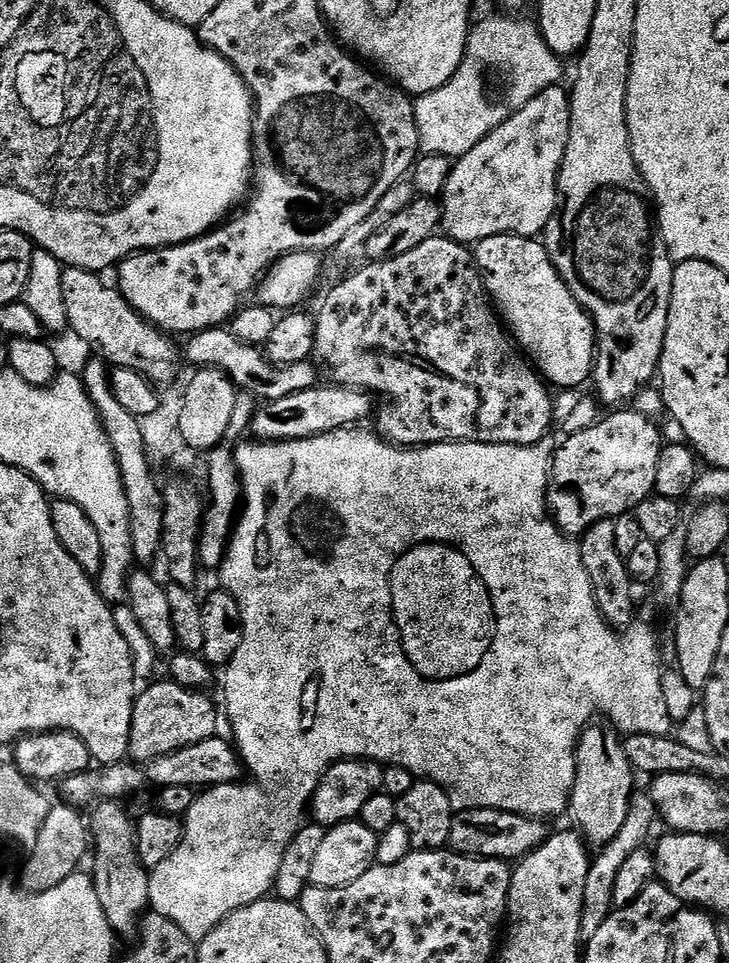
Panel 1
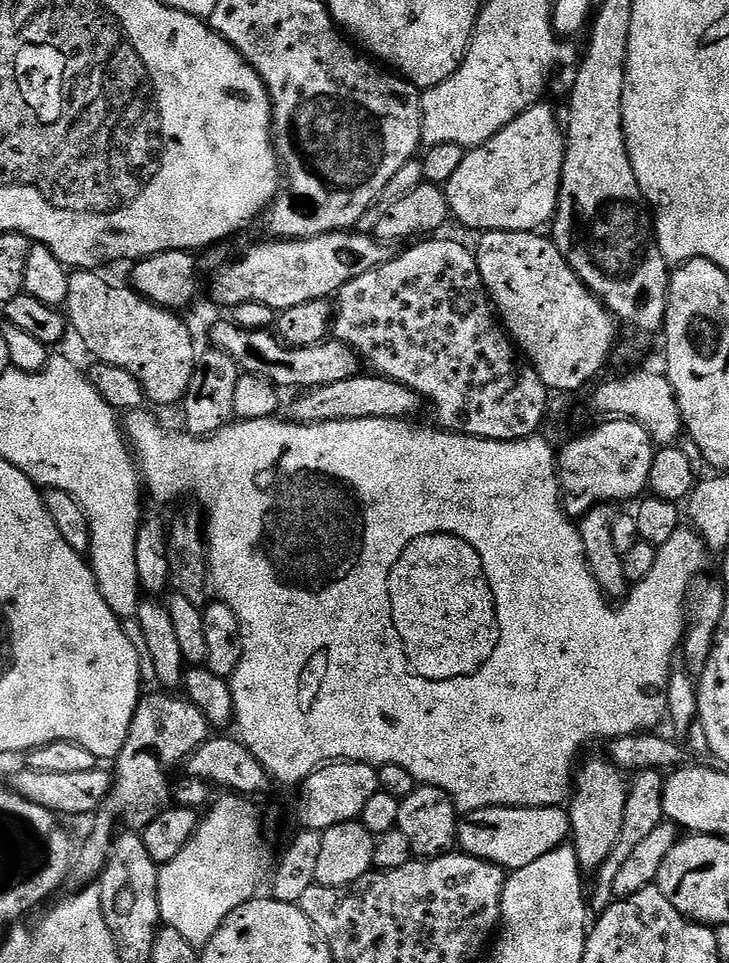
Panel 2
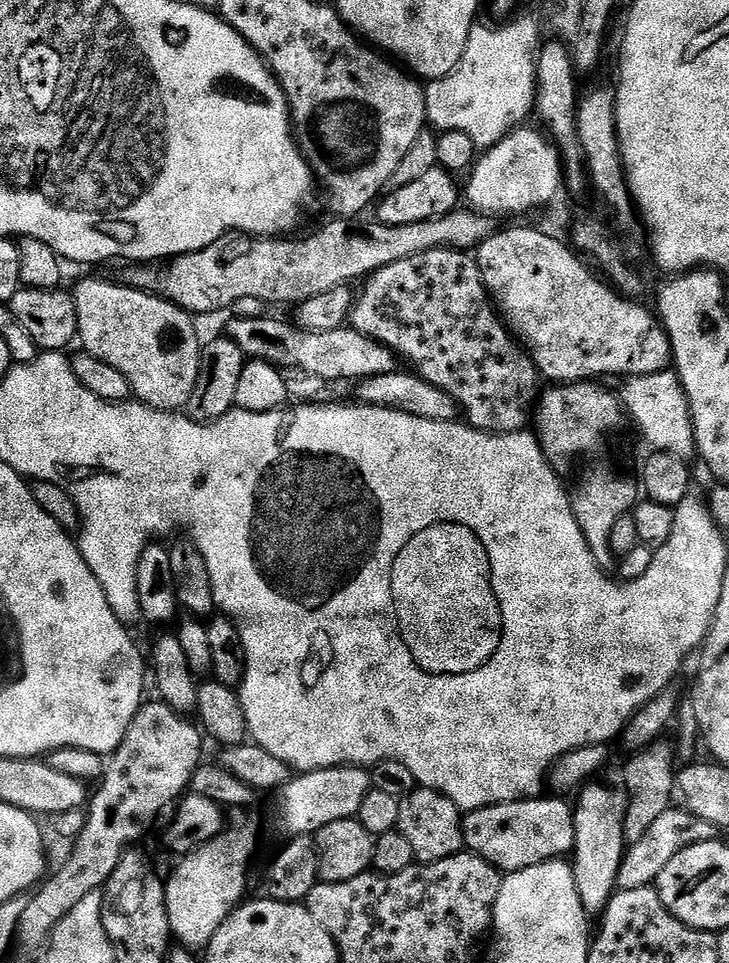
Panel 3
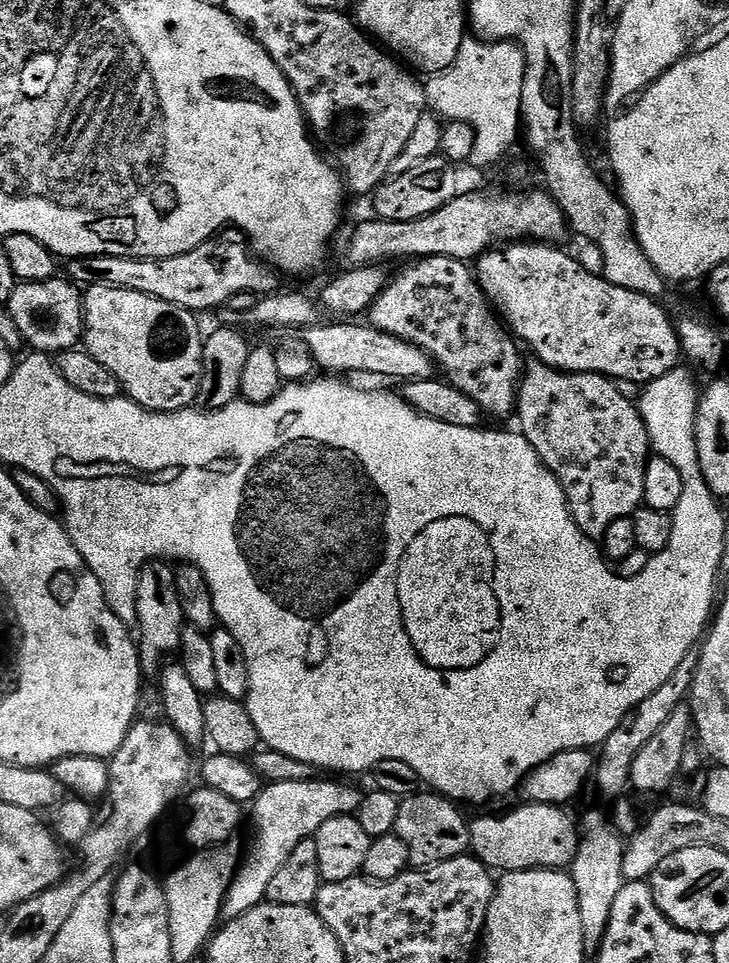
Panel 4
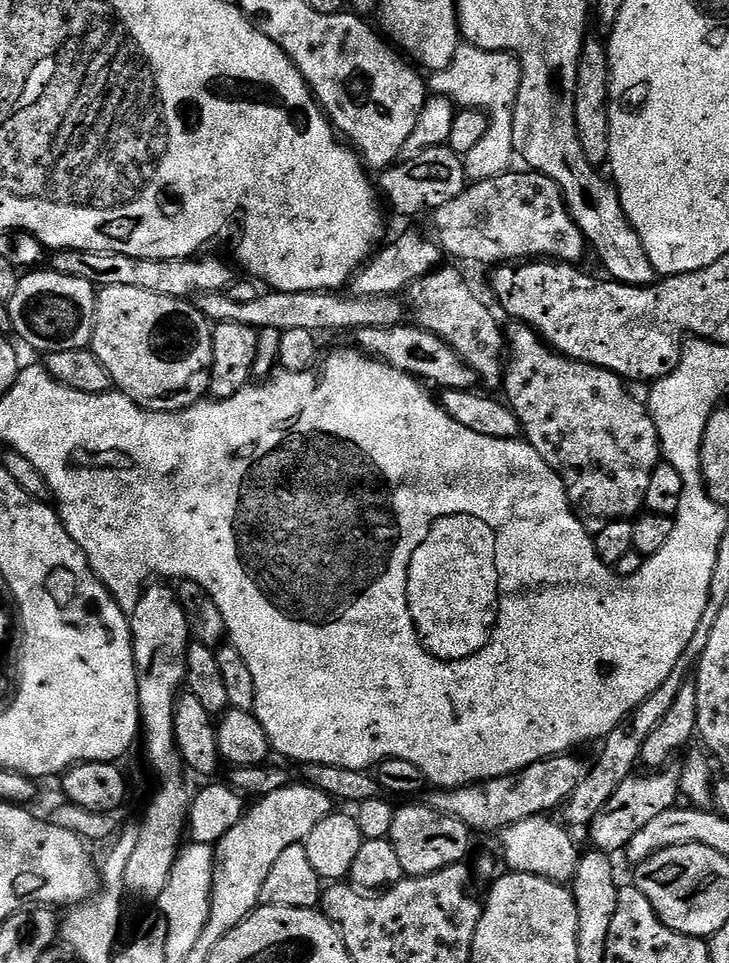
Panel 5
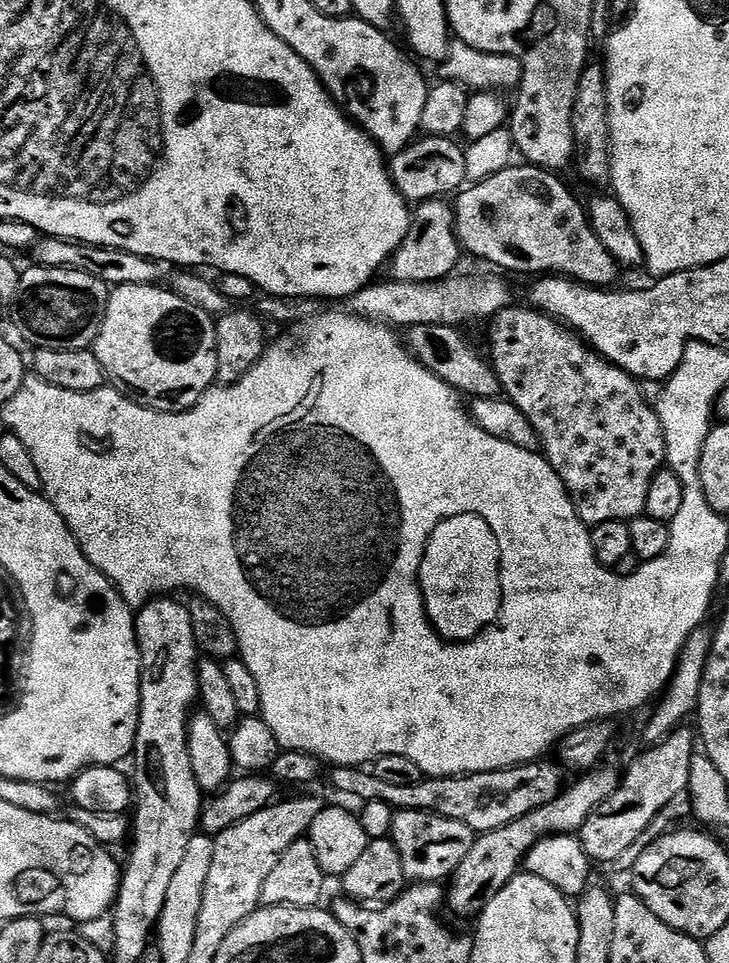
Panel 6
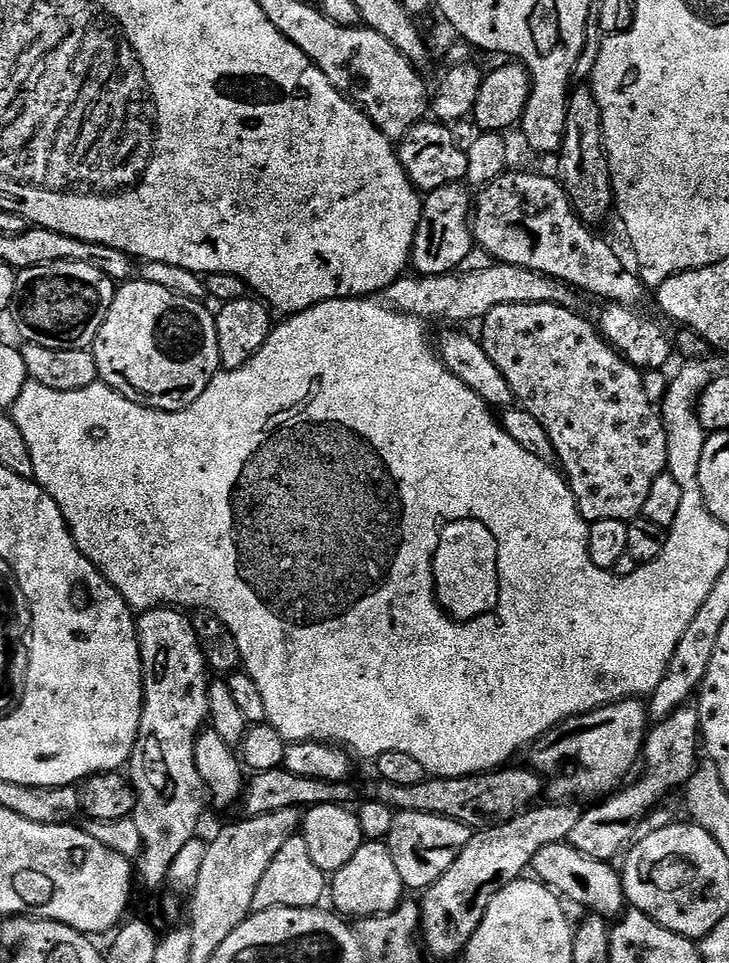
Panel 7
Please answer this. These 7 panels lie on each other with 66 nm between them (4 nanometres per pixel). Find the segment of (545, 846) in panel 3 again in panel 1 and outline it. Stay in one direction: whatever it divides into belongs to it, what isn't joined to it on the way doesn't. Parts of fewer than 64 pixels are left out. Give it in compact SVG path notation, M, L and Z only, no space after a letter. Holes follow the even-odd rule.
M465 808L453 815L448 844L451 851L459 852L461 856L516 862L544 845L550 835L550 828L544 824L547 823L543 819L534 816L519 816L493 808Z

